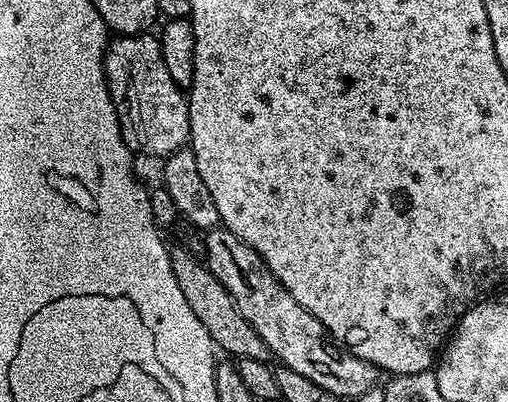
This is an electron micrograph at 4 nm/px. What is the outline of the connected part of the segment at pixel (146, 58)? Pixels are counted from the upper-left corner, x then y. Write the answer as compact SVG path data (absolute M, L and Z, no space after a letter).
M116 35L103 54L103 69L111 101L117 110L123 141L131 147L132 153L147 158L166 158L190 141L187 96L184 89L173 82L165 67L165 58L161 58L159 41L154 35Z

